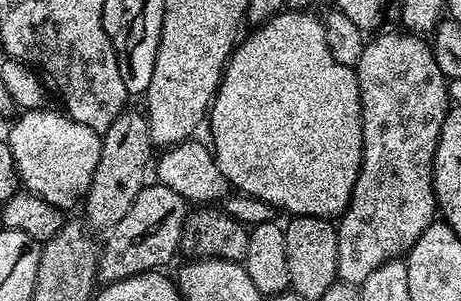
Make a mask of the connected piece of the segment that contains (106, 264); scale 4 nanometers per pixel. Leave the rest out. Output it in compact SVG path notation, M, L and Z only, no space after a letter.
M158 181L149 182L138 197L134 197L134 205L130 205L125 217L107 232L98 257L99 282L107 285L122 281L126 276L140 275L149 269L164 269L180 251L180 238L189 214L187 199Z

